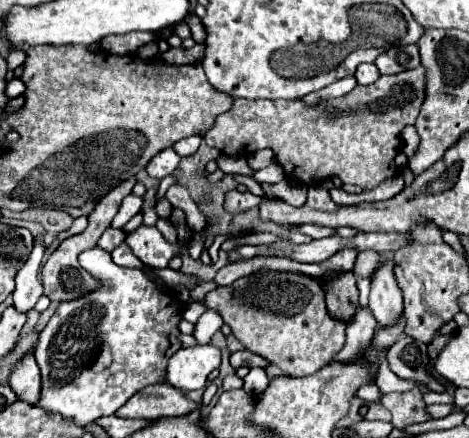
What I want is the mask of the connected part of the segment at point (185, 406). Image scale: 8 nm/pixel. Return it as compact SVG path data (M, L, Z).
M147 386L147 390L139 390L131 402L125 402L115 414L123 418L141 418L141 420L155 420L161 416L183 416L187 412L195 410L195 402L185 398L181 390L175 390L173 386Z

